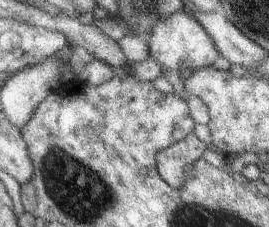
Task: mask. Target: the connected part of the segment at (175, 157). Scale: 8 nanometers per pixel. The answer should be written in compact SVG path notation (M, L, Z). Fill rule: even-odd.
M192 132L154 154L156 173L171 188L182 188L186 180L184 165L197 161L204 150L208 147Z

